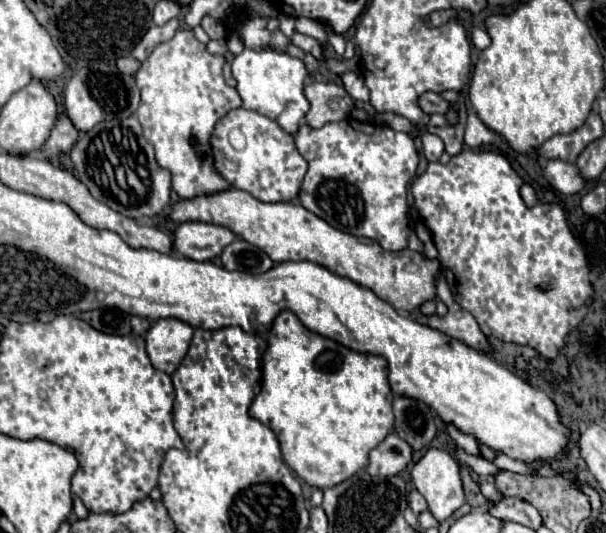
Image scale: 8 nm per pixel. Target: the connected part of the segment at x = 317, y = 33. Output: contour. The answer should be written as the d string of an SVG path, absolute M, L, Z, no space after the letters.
M297 18L297 20L295 20L295 28L297 28L297 32L301 32L301 34L307 34L307 36L317 38L321 44L327 40L325 30L323 30L321 22L317 22L317 20L311 20L311 18Z

